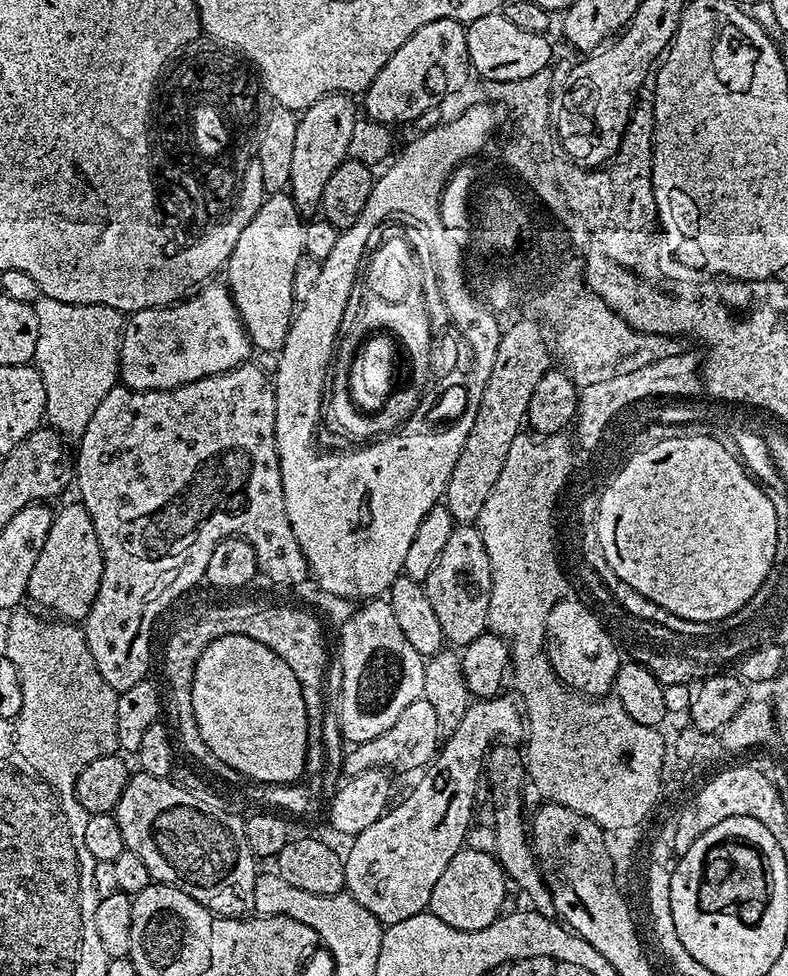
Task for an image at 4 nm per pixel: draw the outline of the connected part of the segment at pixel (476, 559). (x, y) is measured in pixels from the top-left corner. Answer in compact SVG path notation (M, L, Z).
M457 523L446 546L442 546L442 554L438 554L438 562L434 562L434 570L430 570L422 583L426 598L430 598L430 606L438 617L438 626L442 626L442 634L449 645L469 644L486 631L492 571L479 527L471 523Z

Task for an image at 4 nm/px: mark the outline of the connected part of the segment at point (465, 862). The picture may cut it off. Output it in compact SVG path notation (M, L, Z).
M465 846L458 854L454 854L454 858L450 858L450 864L446 866L446 870L442 870L442 878L434 882L427 911L442 918L442 922L446 922L446 926L451 928L463 932L482 930L501 915L504 882L506 883L506 875L495 855Z

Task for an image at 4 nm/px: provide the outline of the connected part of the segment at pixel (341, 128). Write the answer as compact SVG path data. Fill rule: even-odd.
M332 92L298 116L298 134L294 134L294 155L290 161L290 176L287 191L301 214L316 212L330 174L349 159L347 146L358 119L358 108L352 105L353 97L342 92Z

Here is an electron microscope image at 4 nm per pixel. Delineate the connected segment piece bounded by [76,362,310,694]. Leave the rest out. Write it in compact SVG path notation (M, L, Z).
M245 362L226 370L222 374L214 374L202 378L198 382L183 384L177 388L166 390L146 390L139 392L133 388L117 386L108 391L106 398L98 402L98 410L84 427L78 438L80 449L76 452L76 488L80 491L79 503L90 514L94 522L94 530L98 534L98 542L102 550L104 565L102 566L102 582L98 586L98 594L94 598L91 610L82 621L84 637L88 643L90 654L98 666L98 674L106 678L106 682L119 694L130 690L139 680L149 675L148 667L152 664L152 616L148 608L168 608L179 596L184 596L196 583L204 580L206 562L210 562L210 554L214 554L214 546L228 536L239 536L252 545L252 553L261 573L264 572L276 584L300 584L309 579L308 560L298 546L298 538L294 538L294 530L290 526L290 518L286 514L286 502L280 477L280 463L276 453L276 389L273 381L252 362Z

